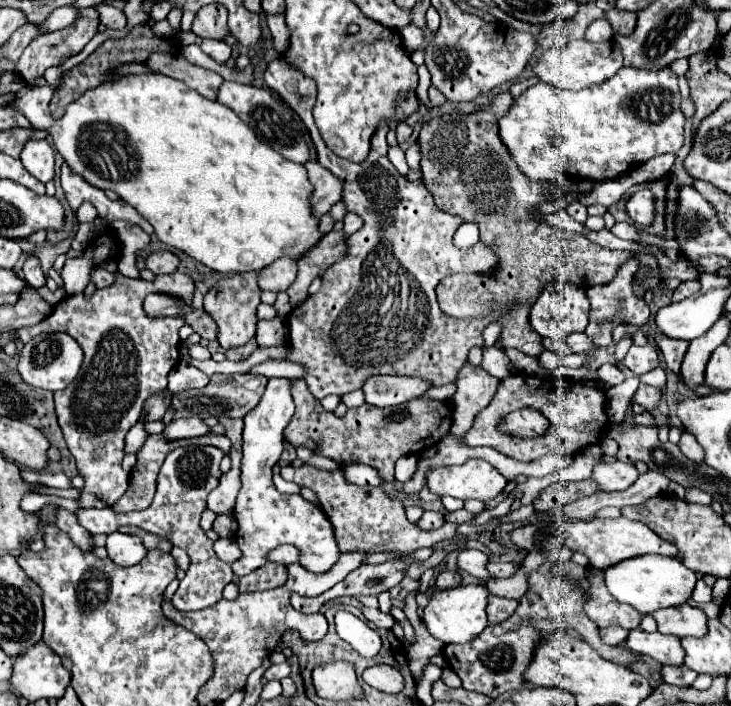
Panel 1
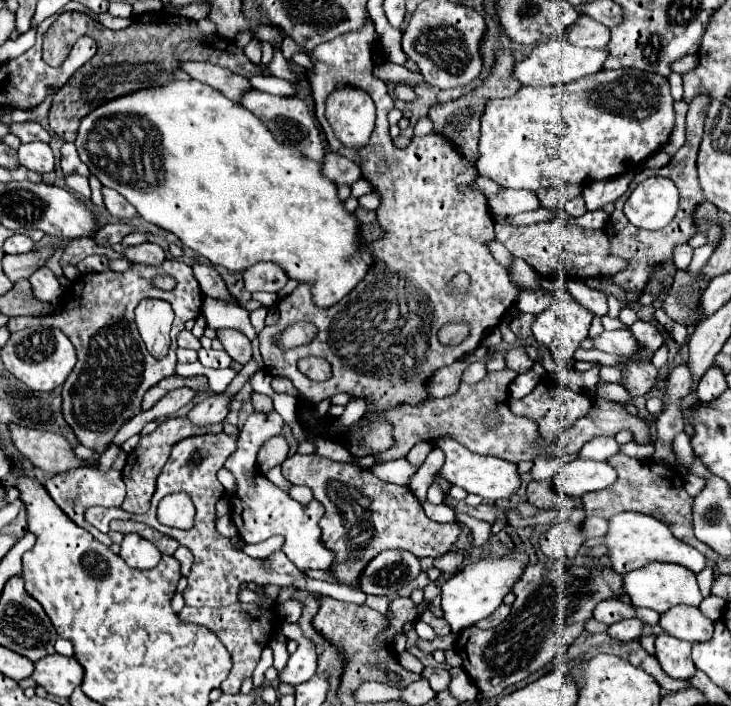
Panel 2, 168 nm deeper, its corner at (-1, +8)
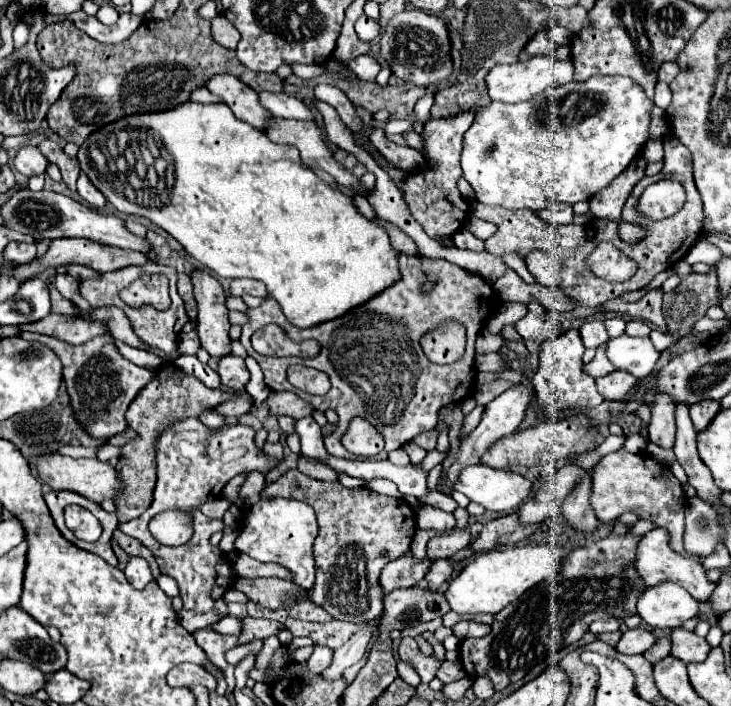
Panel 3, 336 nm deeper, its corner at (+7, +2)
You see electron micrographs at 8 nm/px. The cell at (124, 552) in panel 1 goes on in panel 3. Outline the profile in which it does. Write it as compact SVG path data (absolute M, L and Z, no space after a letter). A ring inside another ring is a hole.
M129 557L127 565L125 565L125 577L135 589L143 589L153 579L151 571L149 571L149 563L139 557Z

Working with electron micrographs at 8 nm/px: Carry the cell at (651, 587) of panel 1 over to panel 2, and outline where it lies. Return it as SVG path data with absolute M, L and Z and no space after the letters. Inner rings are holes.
M653 563L639 571L627 573L625 575L625 591L631 597L633 607L647 607L647 609L657 611L659 615L675 605L699 607L699 603L703 601L695 575L689 569L683 569L681 565L671 565L671 563Z

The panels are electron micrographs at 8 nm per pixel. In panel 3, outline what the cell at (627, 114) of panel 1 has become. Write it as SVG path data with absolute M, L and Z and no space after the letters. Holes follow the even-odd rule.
M601 75L547 89L523 103L493 101L475 113L475 121L465 133L461 155L463 177L475 189L477 201L505 209L541 211L557 201L571 205L587 201L621 175L631 165L631 159L641 155L649 141L653 107L653 99L633 79Z

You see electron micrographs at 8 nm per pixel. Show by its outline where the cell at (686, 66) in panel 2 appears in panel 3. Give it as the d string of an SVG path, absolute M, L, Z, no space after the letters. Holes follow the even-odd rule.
M663 63L661 69L659 69L659 81L665 81L665 83L671 83L675 79L675 75L679 73L679 65L677 63Z

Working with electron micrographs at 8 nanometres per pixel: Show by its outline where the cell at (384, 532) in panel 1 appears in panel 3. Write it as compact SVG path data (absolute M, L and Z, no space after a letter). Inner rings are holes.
M289 469L283 473L275 483L267 485L261 497L285 497L285 499L297 499L305 501L315 509L317 523L319 523L319 535L313 543L313 555L317 565L317 579L311 589L313 603L321 605L333 619L341 621L353 621L361 623L371 617L377 617L383 611L383 593L379 587L379 573L391 559L397 559L411 551L411 541L415 535L415 511L413 507L397 497L379 495L365 487L347 489L337 481L319 481L309 475L303 475L297 469Z

